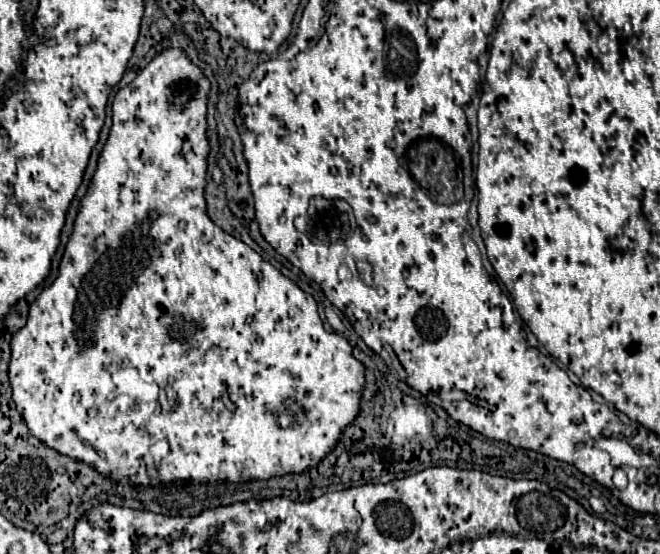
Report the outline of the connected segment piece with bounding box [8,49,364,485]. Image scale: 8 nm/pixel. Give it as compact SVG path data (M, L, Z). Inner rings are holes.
M180 49L162 51L152 59L136 79L120 89L112 103L112 129L106 141L106 147L98 159L98 169L92 177L90 189L82 199L82 209L76 217L74 231L64 249L60 261L60 273L50 287L46 287L30 307L28 323L12 337L12 359L10 359L10 385L12 399L18 413L24 417L30 433L38 437L48 447L56 449L62 455L68 455L76 461L84 461L98 469L102 475L114 477L116 481L150 485L150 445L168 439L170 453L162 459L162 469L154 473L156 481L246 481L246 479L268 479L284 473L302 473L316 465L334 445L340 431L354 421L358 415L360 395L364 389L364 365L352 357L352 347L348 341L324 329L324 323L318 317L318 305L312 295L304 293L298 285L286 279L276 267L264 261L254 249L246 243L224 233L218 225L206 215L204 185L206 185L206 157L208 157L208 139L206 139L206 97L210 83L204 79L202 71L192 65ZM136 367L144 381L158 383L160 391L170 391L174 395L160 395L156 403L134 401L128 395L116 393L112 383L114 369ZM278 419L290 419L290 425L280 427Z

